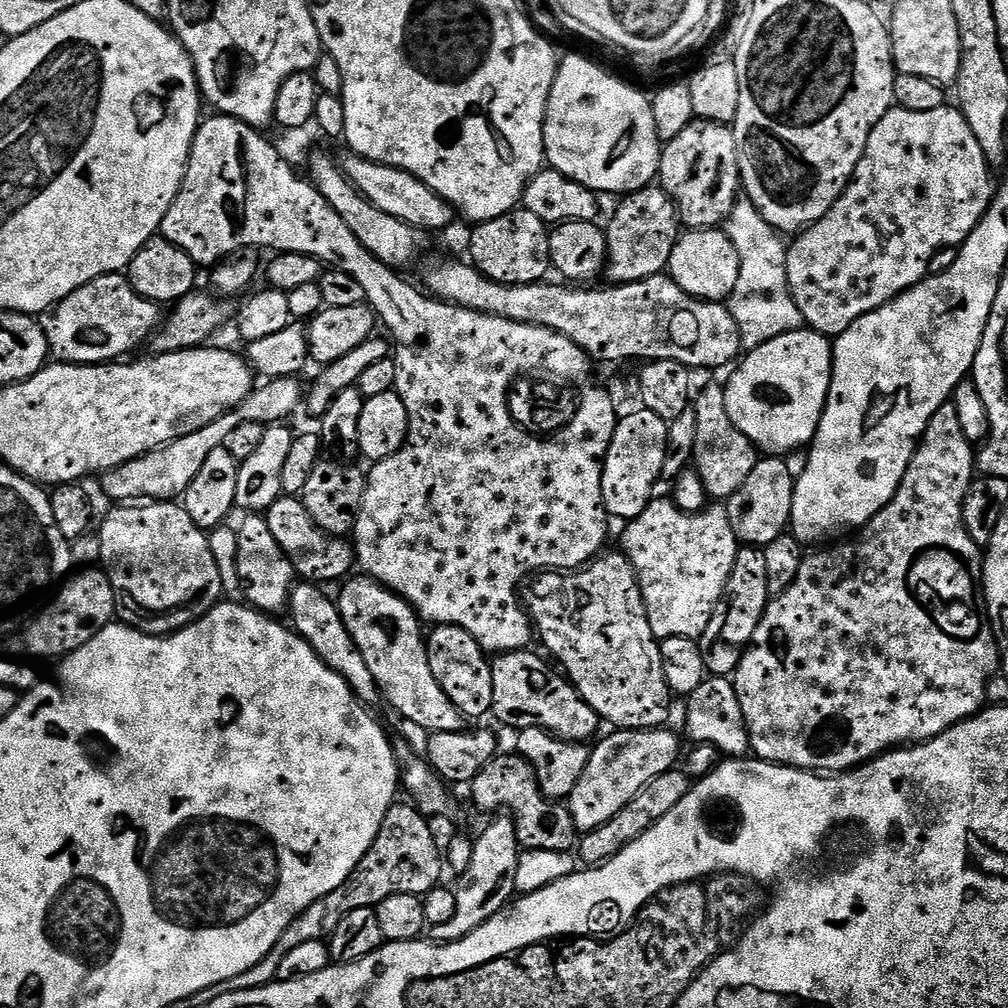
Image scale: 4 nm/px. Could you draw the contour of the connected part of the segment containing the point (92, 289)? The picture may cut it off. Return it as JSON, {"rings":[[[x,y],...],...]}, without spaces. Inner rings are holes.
{"rings":[[[127,275],[99,276],[86,286],[76,288],[52,308],[39,313],[49,353],[66,364],[103,364],[116,362],[140,343],[147,341],[162,323],[162,308],[142,298],[132,289]]]}

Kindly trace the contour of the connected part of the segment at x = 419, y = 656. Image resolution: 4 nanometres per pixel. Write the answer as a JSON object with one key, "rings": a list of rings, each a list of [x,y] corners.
{"rings":[[[353,575],[343,581],[342,587],[344,589],[338,595],[342,622],[346,622],[346,630],[350,630],[358,650],[362,650],[362,658],[366,658],[366,666],[370,666],[370,674],[374,674],[374,682],[380,687],[381,697],[386,704],[388,700],[389,706],[397,712],[397,717],[400,720],[409,719],[429,733],[465,731],[464,713],[454,706],[454,702],[450,702],[450,698],[446,698],[446,690],[442,690],[442,686],[434,682],[434,674],[430,674],[426,636],[423,631],[420,633],[422,621],[415,610],[399,594],[385,588],[371,576]]]}

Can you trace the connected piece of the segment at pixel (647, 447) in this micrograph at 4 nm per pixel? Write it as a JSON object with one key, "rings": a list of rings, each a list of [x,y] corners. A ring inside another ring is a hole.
{"rings":[[[637,407],[637,412],[632,412],[629,416],[621,415],[616,421],[614,438],[610,442],[610,450],[604,459],[604,469],[602,470],[602,498],[604,508],[609,517],[620,519],[620,522],[627,522],[638,518],[642,510],[654,498],[652,492],[656,488],[656,483],[662,480],[662,462],[666,462],[666,450],[668,449],[668,425],[669,421],[658,418],[649,408]]]}

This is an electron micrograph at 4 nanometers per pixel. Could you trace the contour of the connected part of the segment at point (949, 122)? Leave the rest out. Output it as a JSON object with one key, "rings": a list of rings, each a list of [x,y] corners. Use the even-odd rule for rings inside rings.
{"rings":[[[895,106],[891,108],[880,119],[878,126],[874,126],[874,130],[866,142],[862,162],[858,162],[856,174],[848,183],[848,189],[840,195],[838,202],[834,202],[834,206],[823,218],[809,228],[805,228],[793,239],[796,240],[793,244],[787,245],[786,274],[788,275],[790,294],[794,298],[798,310],[802,310],[805,325],[811,331],[820,332],[829,338],[841,336],[858,318],[862,318],[868,312],[873,312],[874,309],[880,308],[884,304],[889,304],[895,296],[901,296],[907,288],[919,284],[925,276],[929,275],[930,258],[934,258],[936,251],[940,248],[955,248],[963,244],[964,239],[971,234],[974,226],[978,226],[978,222],[986,214],[994,195],[994,176],[992,180],[991,174],[993,175],[988,159],[984,157],[982,146],[978,146],[978,138],[974,138],[974,130],[970,130],[959,107],[945,106],[923,114],[914,114],[914,110],[902,110]]]}

